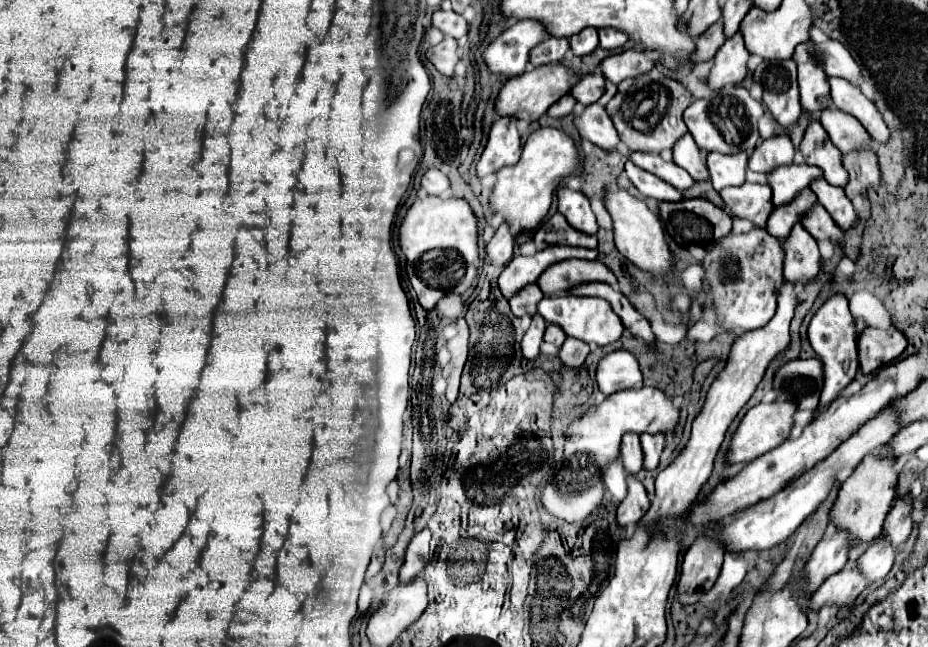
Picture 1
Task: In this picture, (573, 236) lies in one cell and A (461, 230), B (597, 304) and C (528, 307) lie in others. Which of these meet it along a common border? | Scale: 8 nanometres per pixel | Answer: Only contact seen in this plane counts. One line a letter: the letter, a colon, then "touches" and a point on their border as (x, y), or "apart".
A: apart
B: apart
C: apart

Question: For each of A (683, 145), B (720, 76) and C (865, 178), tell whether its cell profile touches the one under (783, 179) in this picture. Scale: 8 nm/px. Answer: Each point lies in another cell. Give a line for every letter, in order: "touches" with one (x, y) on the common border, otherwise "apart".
A: apart
B: apart
C: apart

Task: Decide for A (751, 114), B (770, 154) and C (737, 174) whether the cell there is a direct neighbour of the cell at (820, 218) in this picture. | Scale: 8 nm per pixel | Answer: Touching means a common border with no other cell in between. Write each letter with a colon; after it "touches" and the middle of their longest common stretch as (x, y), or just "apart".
A: apart
B: apart
C: apart

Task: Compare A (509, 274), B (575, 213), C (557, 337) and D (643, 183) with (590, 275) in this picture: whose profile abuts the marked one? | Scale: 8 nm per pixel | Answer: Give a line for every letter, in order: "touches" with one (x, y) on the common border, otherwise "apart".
A: touches (563, 260)
B: apart
C: apart
D: apart

